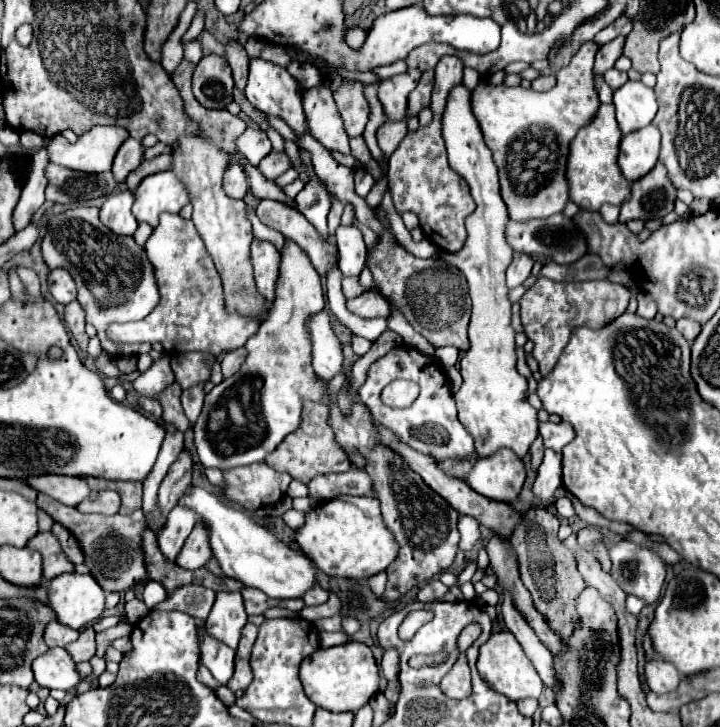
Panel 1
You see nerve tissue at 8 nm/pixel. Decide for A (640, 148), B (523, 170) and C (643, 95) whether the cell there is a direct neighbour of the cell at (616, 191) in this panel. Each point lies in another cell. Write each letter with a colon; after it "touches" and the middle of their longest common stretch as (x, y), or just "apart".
A: touches (618, 162)
B: touches (569, 151)
C: touches (616, 119)

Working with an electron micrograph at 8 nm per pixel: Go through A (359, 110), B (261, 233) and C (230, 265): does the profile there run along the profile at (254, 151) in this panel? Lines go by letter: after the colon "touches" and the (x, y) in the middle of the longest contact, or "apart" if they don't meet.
A: apart
B: apart
C: touches (236, 139)

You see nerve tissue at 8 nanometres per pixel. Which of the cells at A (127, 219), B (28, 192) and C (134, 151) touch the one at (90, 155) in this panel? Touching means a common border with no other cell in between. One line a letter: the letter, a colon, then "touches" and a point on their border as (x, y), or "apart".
A: apart
B: touches (47, 153)
C: touches (117, 151)

